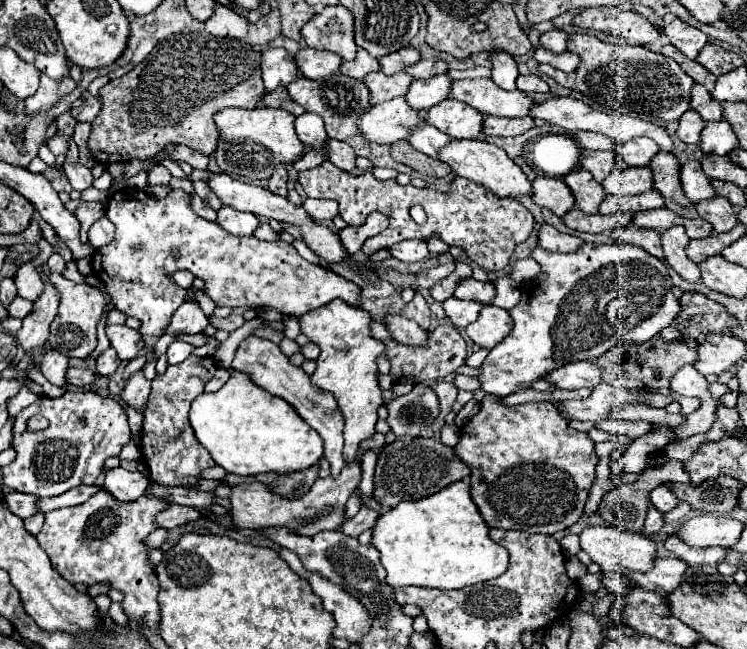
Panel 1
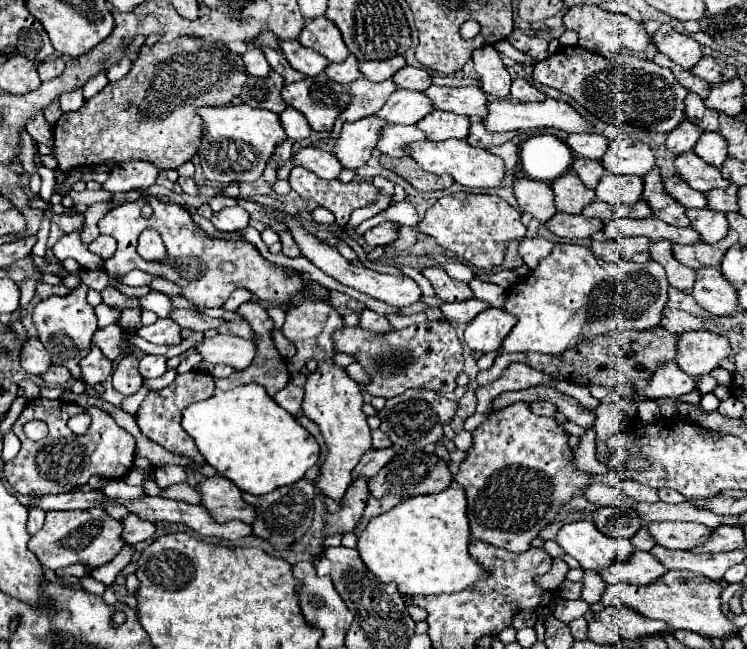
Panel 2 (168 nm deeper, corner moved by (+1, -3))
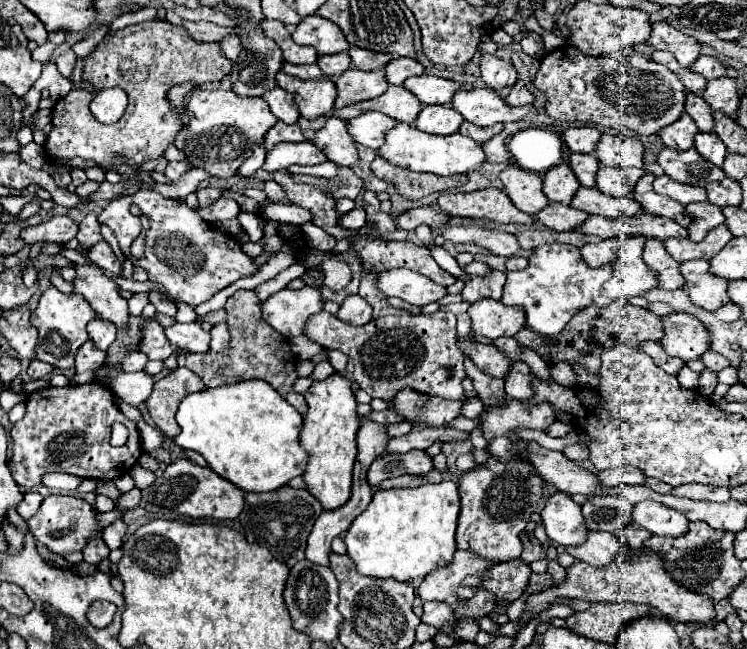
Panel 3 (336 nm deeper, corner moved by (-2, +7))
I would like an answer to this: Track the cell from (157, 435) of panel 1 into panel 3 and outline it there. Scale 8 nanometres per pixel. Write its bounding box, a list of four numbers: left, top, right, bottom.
[145,368,205,438]

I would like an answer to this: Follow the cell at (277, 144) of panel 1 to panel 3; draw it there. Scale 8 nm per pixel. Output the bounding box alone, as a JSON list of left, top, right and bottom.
[183,88,277,178]

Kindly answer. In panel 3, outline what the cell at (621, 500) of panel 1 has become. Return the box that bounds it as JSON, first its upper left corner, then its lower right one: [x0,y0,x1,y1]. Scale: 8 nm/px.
[583,496,633,532]

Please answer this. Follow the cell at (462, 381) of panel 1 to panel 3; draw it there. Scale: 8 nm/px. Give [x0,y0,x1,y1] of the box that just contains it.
[515,300,665,374]

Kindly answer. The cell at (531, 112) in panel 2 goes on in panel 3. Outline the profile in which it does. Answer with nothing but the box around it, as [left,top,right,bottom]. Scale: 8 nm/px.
[449,88,535,126]

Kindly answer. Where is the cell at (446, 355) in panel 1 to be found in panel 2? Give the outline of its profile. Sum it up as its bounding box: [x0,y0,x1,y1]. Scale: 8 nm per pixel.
[332,320,464,398]

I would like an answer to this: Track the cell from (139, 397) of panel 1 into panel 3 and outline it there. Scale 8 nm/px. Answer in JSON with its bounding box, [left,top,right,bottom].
[73,266,129,330]

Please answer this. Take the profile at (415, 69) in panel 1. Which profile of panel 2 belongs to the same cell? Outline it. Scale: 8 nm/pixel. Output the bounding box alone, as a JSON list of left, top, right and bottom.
[392,66,432,92]

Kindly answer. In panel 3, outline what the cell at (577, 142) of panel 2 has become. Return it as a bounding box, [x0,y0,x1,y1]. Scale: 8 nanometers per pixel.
[563,126,601,154]

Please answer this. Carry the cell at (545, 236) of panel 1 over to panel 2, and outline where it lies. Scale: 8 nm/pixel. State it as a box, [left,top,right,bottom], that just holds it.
[518,238,554,268]

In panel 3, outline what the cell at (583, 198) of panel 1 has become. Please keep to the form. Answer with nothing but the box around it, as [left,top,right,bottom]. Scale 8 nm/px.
[543,164,581,204]

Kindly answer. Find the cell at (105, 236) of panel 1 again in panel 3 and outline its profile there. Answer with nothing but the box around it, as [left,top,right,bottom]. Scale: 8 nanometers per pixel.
[87,240,121,276]

